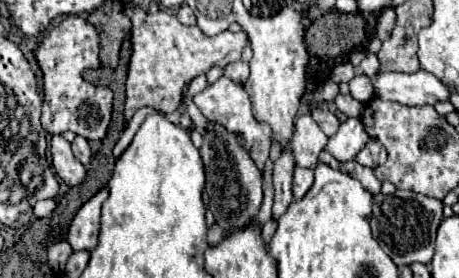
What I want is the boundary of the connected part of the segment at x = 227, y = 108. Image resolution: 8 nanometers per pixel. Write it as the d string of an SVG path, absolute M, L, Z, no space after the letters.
M221 77L219 81L215 81L213 85L209 85L205 91L201 91L199 95L193 97L193 103L201 109L201 113L209 119L209 121L217 121L221 125L225 125L229 131L233 133L239 133L245 141L245 149L251 153L253 161L257 163L259 169L263 169L265 161L269 159L269 149L271 149L271 129L269 125L265 123L259 123L255 117L253 117L253 111L251 111L251 101L249 101L249 95L247 91L243 89L243 85L227 79L227 77Z

